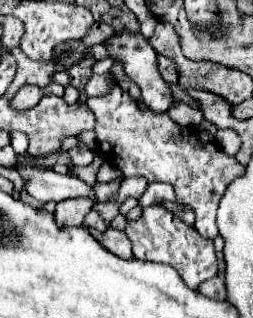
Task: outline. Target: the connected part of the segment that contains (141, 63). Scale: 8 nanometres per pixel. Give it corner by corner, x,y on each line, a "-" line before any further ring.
115,31
113,37
109,37
105,41
107,45
107,55
113,61
121,61
125,73
141,87
141,95
143,95
143,103
147,105
147,109
155,111
155,113
167,113
175,99
171,95
169,85
161,79
161,75
157,75
157,53
153,51
153,47
149,45
149,41
141,35
141,33
131,33
131,31

